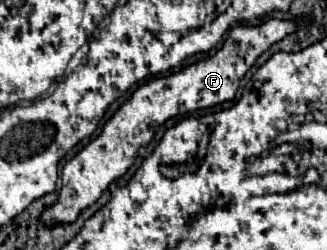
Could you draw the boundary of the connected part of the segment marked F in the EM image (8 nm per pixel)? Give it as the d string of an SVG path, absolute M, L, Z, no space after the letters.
M268 20L260 26L236 26L230 30L222 48L214 56L196 62L192 66L186 66L176 74L160 76L140 86L132 94L132 98L124 102L120 110L108 120L100 136L92 140L88 146L84 146L72 160L64 164L60 198L54 206L50 206L42 214L42 222L46 226L58 222L62 224L74 222L82 210L86 210L90 204L94 204L100 198L100 194L108 188L112 180L120 178L134 164L136 152L154 138L154 132L158 130L160 124L164 124L168 118L232 100L238 92L240 80L254 66L254 60L264 50L268 50L274 42L282 40L286 34L294 30L296 30L296 22L286 22L286 20Z

